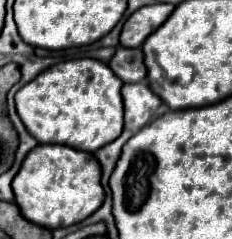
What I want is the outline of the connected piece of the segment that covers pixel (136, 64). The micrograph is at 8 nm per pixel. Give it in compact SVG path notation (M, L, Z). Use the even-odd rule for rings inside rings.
M119 46L115 56L111 58L109 66L125 84L147 80L147 68L143 62L143 50L141 48L131 50L131 48Z

